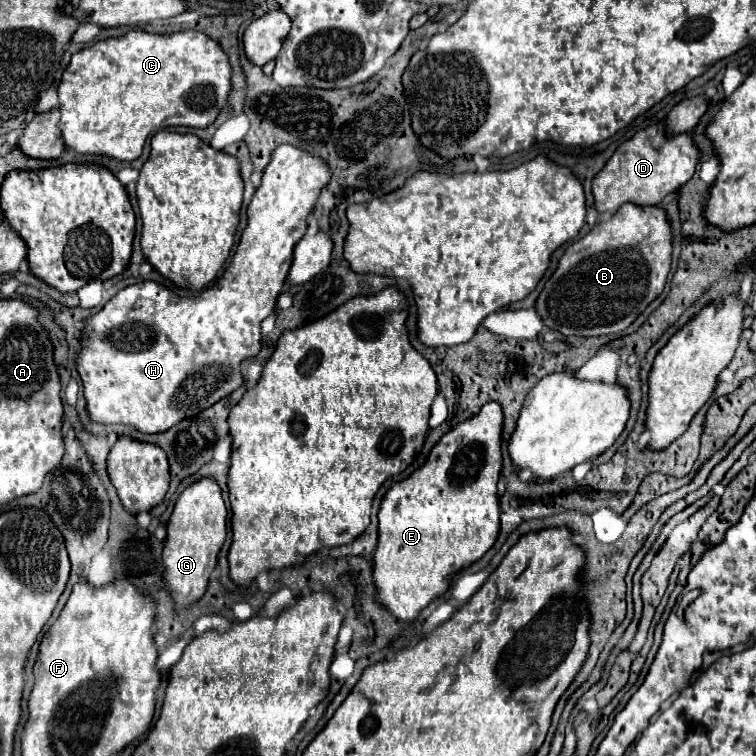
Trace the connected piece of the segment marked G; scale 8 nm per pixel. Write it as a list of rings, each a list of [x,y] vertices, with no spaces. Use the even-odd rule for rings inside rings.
[[[204,477],[192,485],[188,485],[172,511],[172,517],[166,525],[166,541],[164,541],[164,579],[170,587],[170,593],[176,601],[176,607],[184,607],[200,599],[208,587],[210,573],[214,571],[220,547],[226,539],[226,505],[222,499],[220,485]]]

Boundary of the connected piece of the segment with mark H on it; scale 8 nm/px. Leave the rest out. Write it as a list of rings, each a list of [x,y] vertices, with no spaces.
[[[290,143],[286,145],[280,145],[274,149],[272,153],[272,159],[268,163],[268,167],[264,169],[264,177],[262,177],[262,185],[256,189],[250,205],[248,205],[248,227],[244,229],[242,237],[240,237],[240,243],[236,247],[236,253],[230,261],[230,265],[224,269],[222,277],[216,279],[208,289],[196,293],[192,299],[184,299],[176,293],[172,293],[166,285],[158,283],[158,281],[140,281],[140,283],[134,283],[122,291],[118,291],[96,315],[88,317],[86,323],[84,323],[84,329],[82,329],[82,351],[78,355],[78,373],[82,377],[82,385],[84,385],[84,397],[88,401],[88,413],[92,417],[92,421],[96,423],[104,423],[104,425],[110,425],[110,423],[118,423],[118,425],[132,425],[136,427],[138,431],[142,433],[162,433],[166,429],[170,429],[174,423],[178,423],[180,419],[186,419],[186,417],[192,417],[208,407],[212,407],[214,403],[218,403],[220,399],[228,397],[232,391],[236,391],[240,385],[242,385],[242,373],[240,373],[240,363],[244,359],[250,359],[250,357],[256,357],[262,343],[262,333],[260,333],[260,323],[262,319],[266,319],[274,309],[276,309],[276,299],[280,295],[280,291],[284,289],[284,283],[286,283],[286,277],[288,277],[288,271],[292,267],[292,249],[296,247],[296,243],[306,235],[306,229],[308,229],[308,215],[310,211],[314,209],[318,197],[320,197],[320,191],[322,187],[326,187],[326,183],[332,179],[332,169],[328,167],[328,163],[324,163],[324,159],[320,159],[318,155],[308,155],[306,151],[300,151],[298,147],[292,147]]]

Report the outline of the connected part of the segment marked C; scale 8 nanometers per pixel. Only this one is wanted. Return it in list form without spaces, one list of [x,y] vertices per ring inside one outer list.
[[[190,29],[190,31],[170,33],[170,35],[156,35],[156,33],[146,33],[146,31],[130,31],[124,37],[98,41],[96,45],[92,45],[88,49],[82,49],[82,51],[72,55],[72,61],[70,61],[68,69],[64,71],[64,75],[62,75],[62,83],[58,85],[58,99],[60,99],[60,113],[62,113],[62,119],[60,119],[62,139],[76,153],[94,153],[94,155],[108,155],[108,157],[114,157],[118,161],[134,161],[134,159],[138,159],[142,155],[144,141],[156,129],[176,127],[176,125],[186,125],[186,127],[198,127],[200,129],[200,127],[212,125],[216,121],[218,113],[222,111],[222,107],[226,105],[230,89],[232,89],[232,67],[230,67],[228,55],[220,47],[220,43],[216,43],[214,39],[204,35],[202,31]]]

